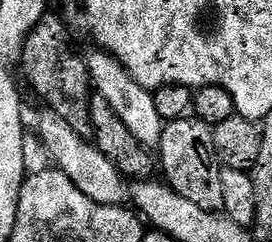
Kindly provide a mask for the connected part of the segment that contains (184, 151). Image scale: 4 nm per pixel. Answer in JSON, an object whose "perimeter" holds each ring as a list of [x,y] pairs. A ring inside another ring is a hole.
{"perimeter":[[[194,116],[168,121],[161,132],[157,162],[161,174],[163,170],[162,177],[177,196],[185,196],[185,200],[197,204],[197,208],[205,208],[205,212],[222,214],[225,199],[221,188],[221,166],[215,157],[211,131],[212,127]]]}

